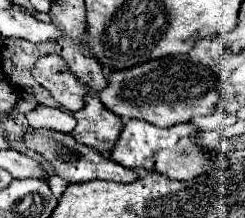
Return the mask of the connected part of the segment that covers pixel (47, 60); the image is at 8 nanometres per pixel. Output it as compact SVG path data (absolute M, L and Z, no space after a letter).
M47 54L39 58L33 68L33 76L67 110L83 108L85 98L89 96L89 88L85 84L79 84L79 80L71 76L71 70L61 56Z

